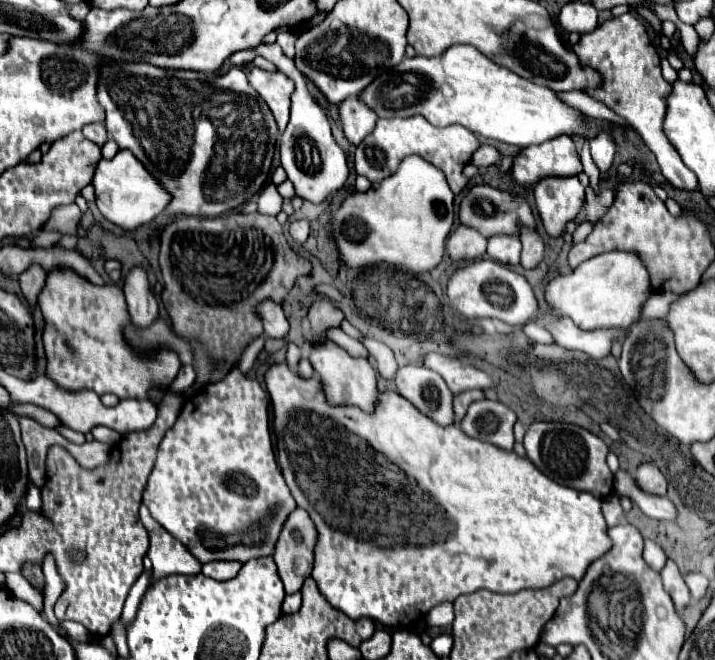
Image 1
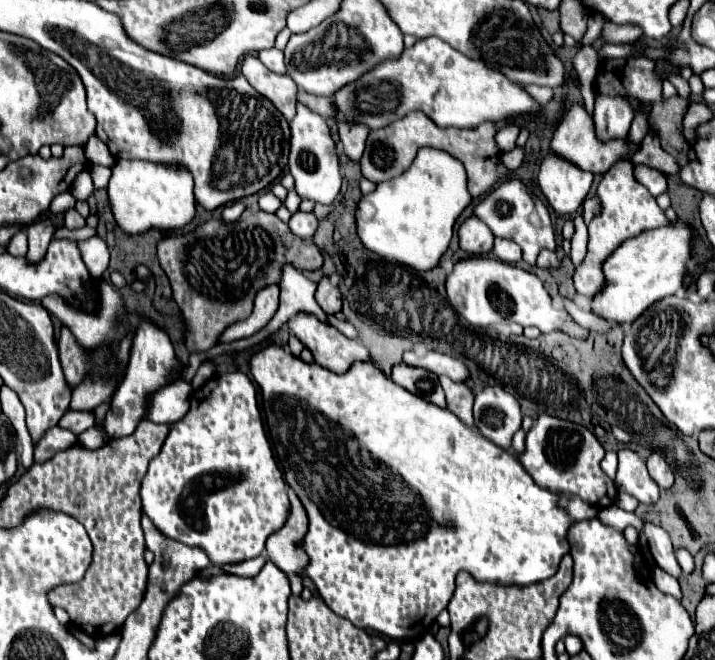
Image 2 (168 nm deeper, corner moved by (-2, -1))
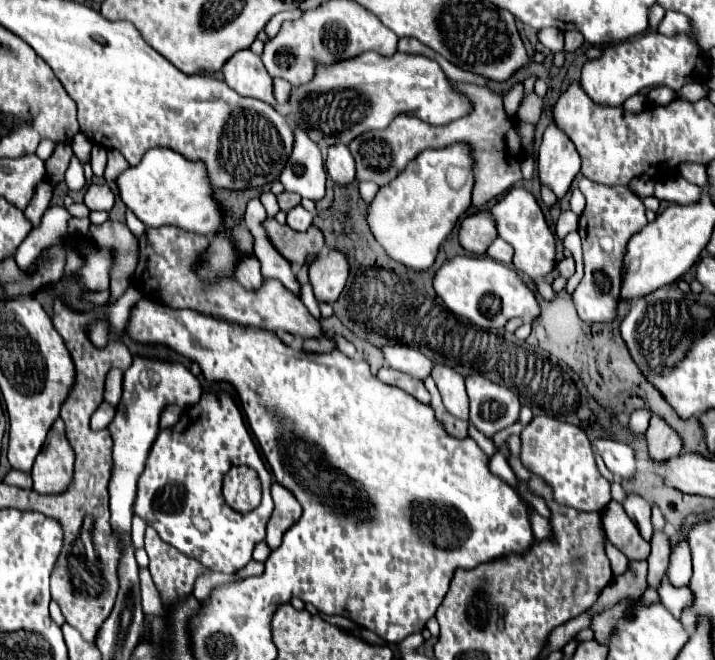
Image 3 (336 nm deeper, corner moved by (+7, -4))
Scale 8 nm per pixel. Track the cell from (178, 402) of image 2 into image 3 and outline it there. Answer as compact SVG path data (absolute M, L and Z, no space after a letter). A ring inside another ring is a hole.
M165 405L165 413L161 413L161 429L173 427L181 417L181 407L177 405Z

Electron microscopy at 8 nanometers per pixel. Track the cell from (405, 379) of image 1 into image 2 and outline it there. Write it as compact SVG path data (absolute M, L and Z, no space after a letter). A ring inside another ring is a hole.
M396 364L390 372L390 378L400 384L402 388L410 390L412 394L422 396L424 400L446 408L446 400L444 400L444 390L438 382L438 376L424 370L424 368L414 368L414 366L406 366L406 364Z

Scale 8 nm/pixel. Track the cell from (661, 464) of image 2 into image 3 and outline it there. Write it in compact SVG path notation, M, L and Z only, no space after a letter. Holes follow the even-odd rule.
M651 417L649 429L647 429L647 449L649 449L649 459L653 463L661 463L663 459L673 459L675 455L681 453L683 441L679 435L659 417Z

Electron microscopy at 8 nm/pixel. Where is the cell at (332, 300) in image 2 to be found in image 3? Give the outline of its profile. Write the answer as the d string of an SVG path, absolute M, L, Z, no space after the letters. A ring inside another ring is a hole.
M331 251L325 257L317 257L309 265L309 281L313 285L315 299L319 303L335 303L341 295L349 273L349 263L343 253Z

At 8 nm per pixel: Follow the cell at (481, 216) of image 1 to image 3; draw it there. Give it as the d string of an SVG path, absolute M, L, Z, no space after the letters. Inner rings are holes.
M513 187L497 199L497 203L489 209L489 213L495 218L497 233L501 239L505 239L513 249L513 265L517 271L525 273L529 279L541 279L547 273L553 271L553 261L555 261L555 237L549 231L547 223L535 197L523 189L523 187Z

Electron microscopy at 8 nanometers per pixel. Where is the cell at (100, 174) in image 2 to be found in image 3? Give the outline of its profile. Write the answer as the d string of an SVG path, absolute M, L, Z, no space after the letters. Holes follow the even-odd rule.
M95 145L93 151L91 151L91 169L93 169L95 177L103 177L105 161L107 161L107 151L101 149L99 145Z

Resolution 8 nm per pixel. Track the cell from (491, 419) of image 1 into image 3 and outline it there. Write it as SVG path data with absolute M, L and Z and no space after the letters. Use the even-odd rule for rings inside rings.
M483 375L467 377L465 387L471 403L469 423L483 435L493 437L497 431L513 425L519 419L521 403L513 391L491 383Z

